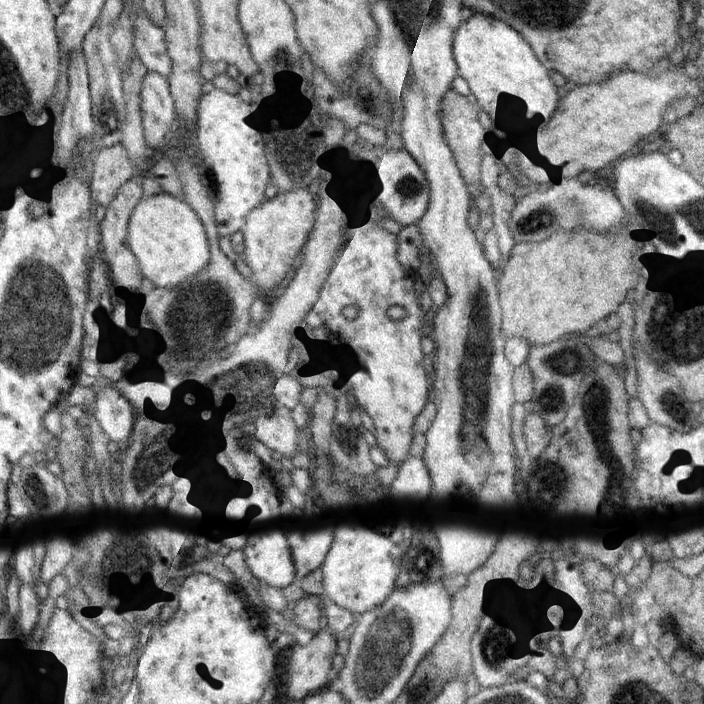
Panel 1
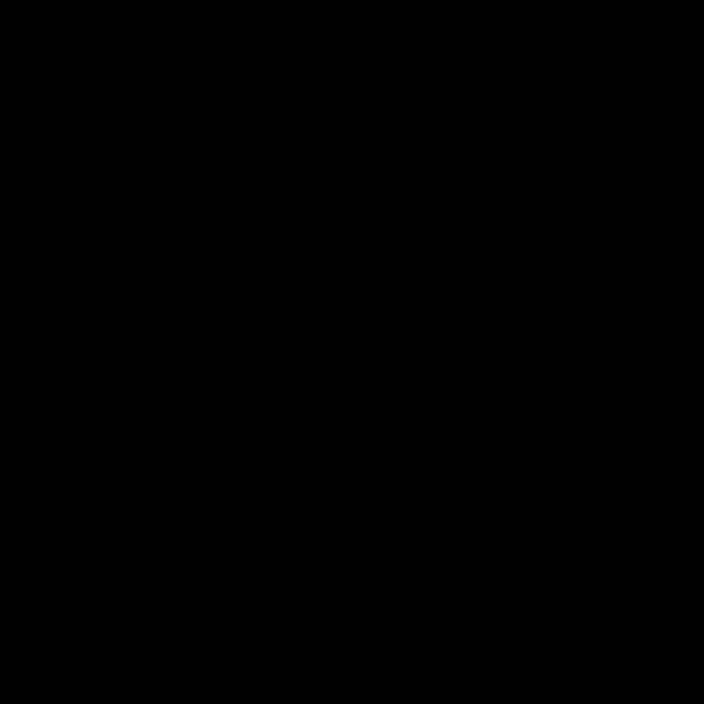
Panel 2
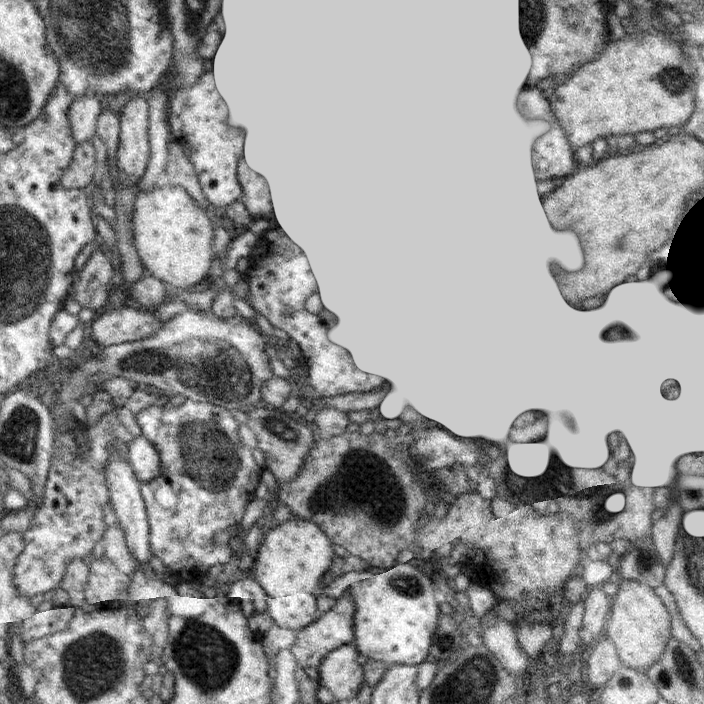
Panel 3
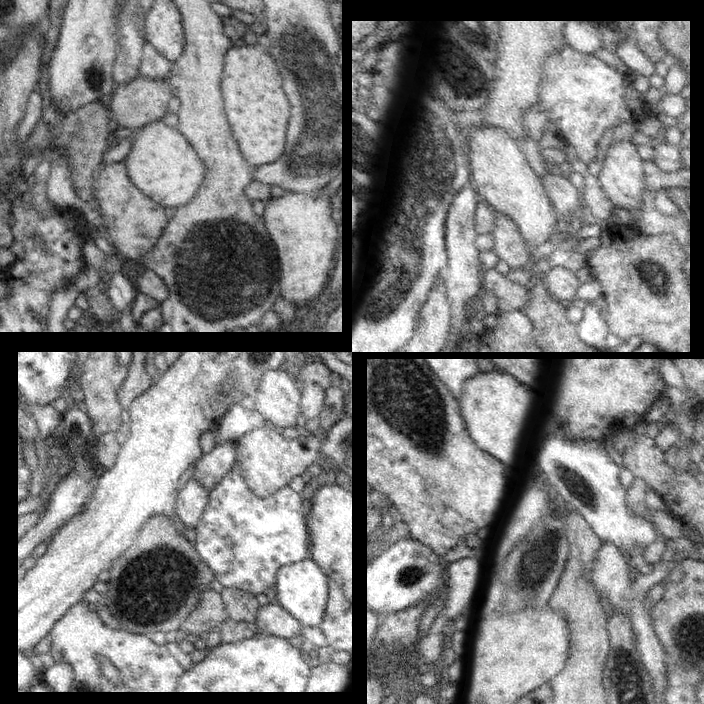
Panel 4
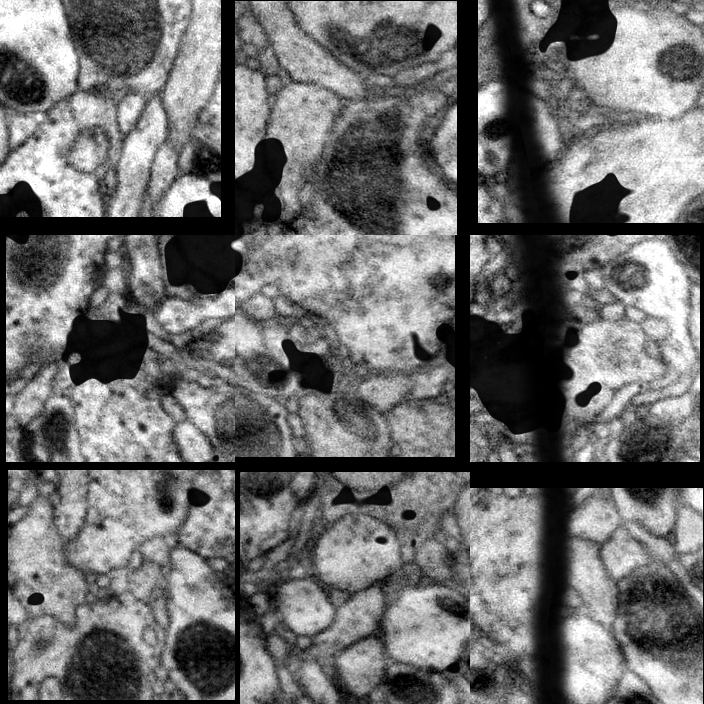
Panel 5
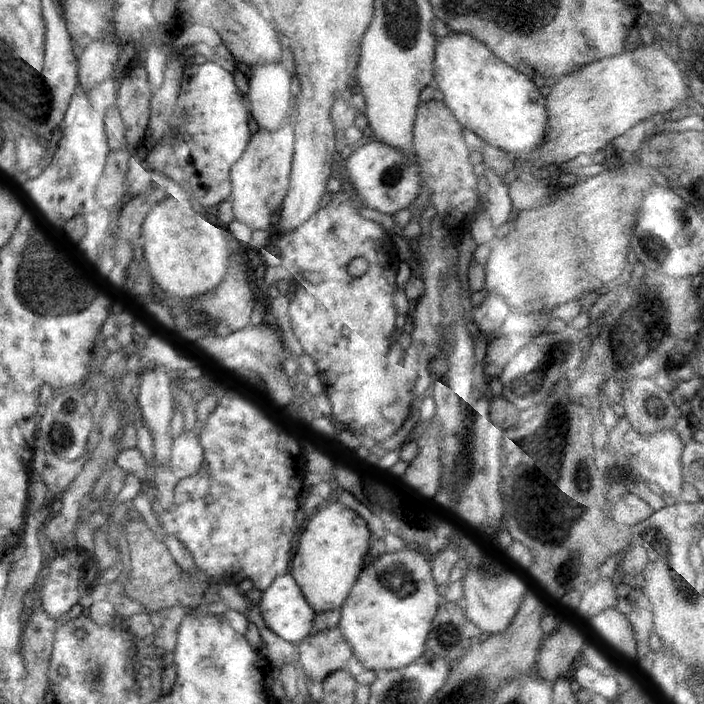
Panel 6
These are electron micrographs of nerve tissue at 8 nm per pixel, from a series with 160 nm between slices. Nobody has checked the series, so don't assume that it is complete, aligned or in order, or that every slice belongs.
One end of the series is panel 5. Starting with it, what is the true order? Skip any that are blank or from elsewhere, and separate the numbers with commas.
5, 3, 6, 1, 4

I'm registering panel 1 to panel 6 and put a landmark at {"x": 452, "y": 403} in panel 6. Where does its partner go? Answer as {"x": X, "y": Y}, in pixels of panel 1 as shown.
{"x": 458, "y": 396}

